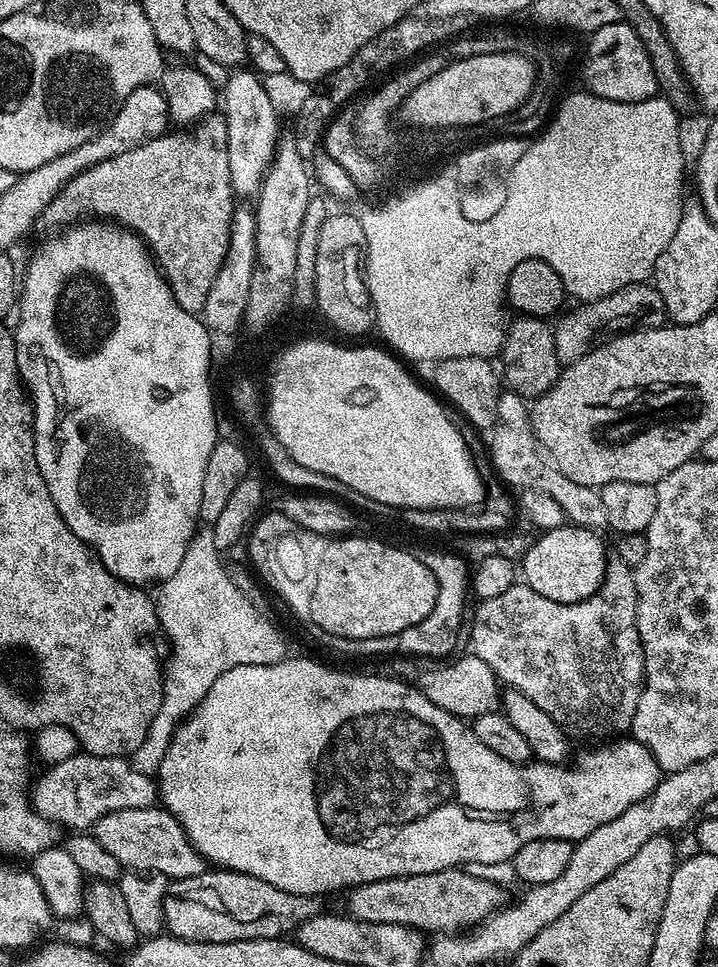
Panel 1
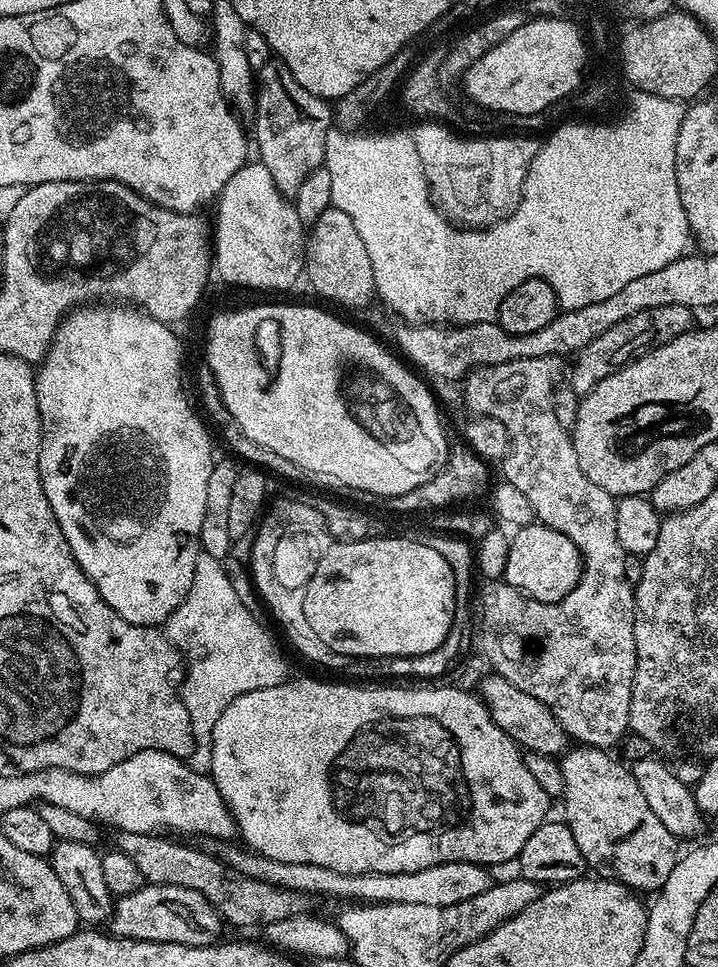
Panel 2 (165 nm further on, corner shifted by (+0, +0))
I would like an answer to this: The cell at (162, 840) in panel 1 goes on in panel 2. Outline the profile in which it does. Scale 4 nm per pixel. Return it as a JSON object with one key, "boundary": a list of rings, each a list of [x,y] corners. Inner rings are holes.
{"boundary":[[[228,848],[222,852],[222,859],[234,870],[295,892],[305,892],[311,897],[334,896],[340,902],[363,902],[365,904],[413,904],[414,906],[454,906],[482,894],[494,883],[489,869],[482,864],[470,862],[446,862],[430,866],[426,870],[414,870],[402,874],[338,874],[336,870],[326,870],[324,866],[310,866],[308,862],[274,862],[274,858],[259,856],[257,852],[243,850],[235,852]]]}

